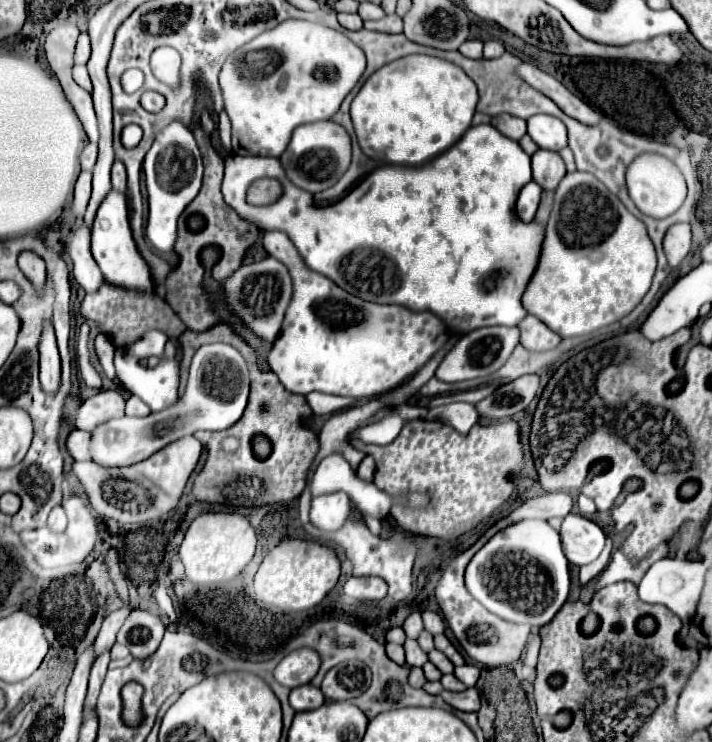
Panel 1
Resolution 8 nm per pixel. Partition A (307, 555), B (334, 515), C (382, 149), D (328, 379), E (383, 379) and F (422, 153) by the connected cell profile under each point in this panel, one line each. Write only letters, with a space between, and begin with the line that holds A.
A
B
C F
D E

